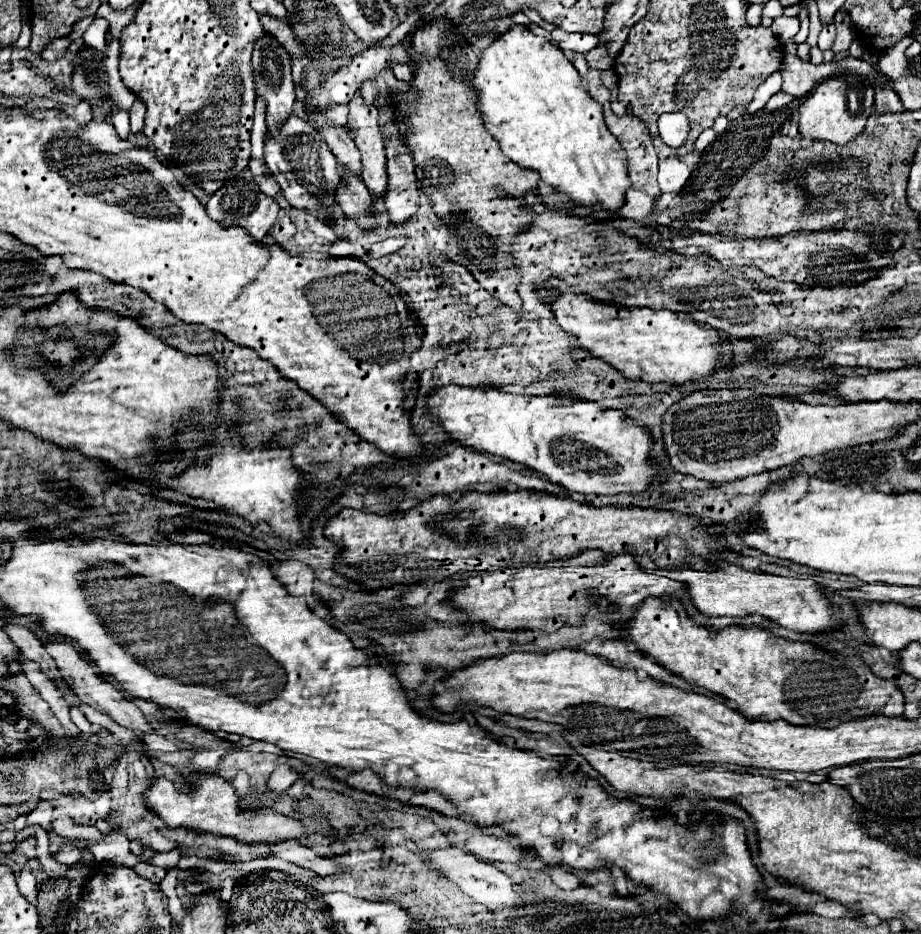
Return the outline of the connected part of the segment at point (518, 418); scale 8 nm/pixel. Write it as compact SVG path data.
M445 386L435 390L427 406L443 422L445 430L459 440L461 444L525 464L527 468L539 472L547 480L563 486L571 494L619 494L619 492L645 492L657 476L659 464L649 462L649 452L653 446L653 436L647 428L629 422L621 410L599 410L595 402L585 400L567 400L555 396L523 396L509 394L497 388L463 388L463 386Z

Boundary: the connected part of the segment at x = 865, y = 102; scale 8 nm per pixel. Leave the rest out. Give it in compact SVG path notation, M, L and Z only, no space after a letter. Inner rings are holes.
M829 78L825 82L821 82L807 98L805 102L799 106L799 134L803 138L811 138L811 140L829 140L833 144L845 146L847 142L851 142L857 134L863 132L867 118L873 114L873 88L867 86L863 90L861 96L861 104L857 112L849 112L847 108L847 80L843 78Z

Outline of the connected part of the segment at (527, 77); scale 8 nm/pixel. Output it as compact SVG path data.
M513 24L493 46L489 46L479 60L473 86L477 90L477 104L485 128L499 142L503 154L523 168L537 170L541 180L551 188L567 194L575 204L599 206L615 216L625 204L625 194L631 188L627 174L627 156L619 140L603 122L603 108L581 88L581 78L563 50L549 40L535 36L525 26Z

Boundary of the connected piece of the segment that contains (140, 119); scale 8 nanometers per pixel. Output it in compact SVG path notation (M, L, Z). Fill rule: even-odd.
M137 100L133 104L133 108L129 110L129 116L131 116L131 132L135 132L135 134L143 132L143 128L145 128L145 104L141 104L141 100Z

